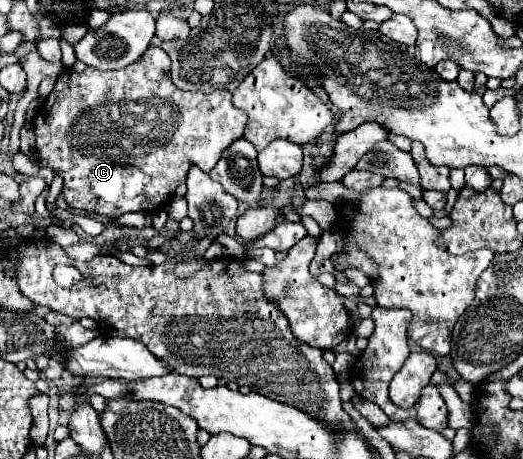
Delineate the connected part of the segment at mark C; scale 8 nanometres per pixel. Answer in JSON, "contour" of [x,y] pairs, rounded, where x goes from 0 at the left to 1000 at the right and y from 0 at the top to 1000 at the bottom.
{"contour":[[[287,102],[260,137],[237,150],[191,155],[164,146],[157,159],[119,159],[65,255],[65,294],[76,359],[103,368],[122,390],[119,425],[130,451],[222,477],[249,460],[302,464],[314,455],[333,412],[352,399],[363,359],[379,359],[398,377],[421,333],[451,298],[463,298],[467,272],[470,246],[444,229],[440,198],[344,198],[325,172],[325,124],[306,102]]]}

